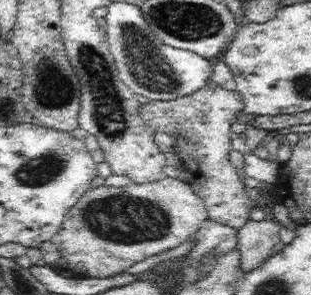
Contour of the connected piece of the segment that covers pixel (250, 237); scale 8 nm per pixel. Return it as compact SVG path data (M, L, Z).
M275 219L249 220L237 232L236 247L240 253L240 269L249 273L273 255L273 247L281 243Z

